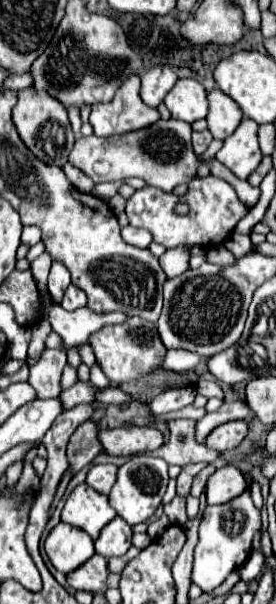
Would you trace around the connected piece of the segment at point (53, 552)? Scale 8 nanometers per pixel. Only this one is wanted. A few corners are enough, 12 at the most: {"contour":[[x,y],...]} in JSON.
{"contour":[[59,522],[45,540],[51,564],[73,572],[95,554],[81,528]]}

